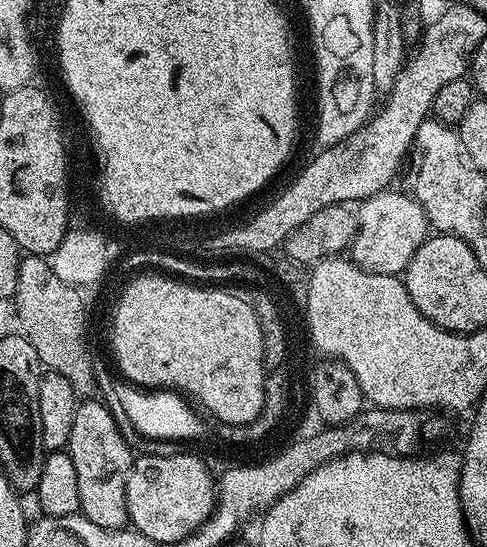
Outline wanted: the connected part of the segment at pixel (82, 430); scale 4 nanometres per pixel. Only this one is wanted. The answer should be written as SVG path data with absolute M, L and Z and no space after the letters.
M87 398L80 403L73 418L73 431L65 451L73 458L77 469L77 494L79 512L89 522L105 526L105 530L128 527L127 519L127 475L133 463L132 445L118 429L113 414L102 399Z

